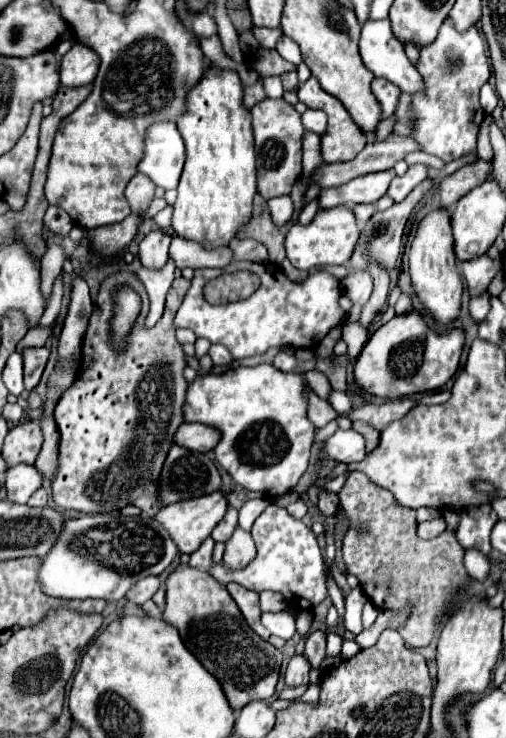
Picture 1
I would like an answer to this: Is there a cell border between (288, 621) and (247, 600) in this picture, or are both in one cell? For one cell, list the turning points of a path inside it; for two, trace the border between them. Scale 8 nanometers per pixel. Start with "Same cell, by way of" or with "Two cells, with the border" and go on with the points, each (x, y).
Two cells, with the border (262, 612), (260, 617), (261, 624), (273, 636), (278, 636), (286, 641)

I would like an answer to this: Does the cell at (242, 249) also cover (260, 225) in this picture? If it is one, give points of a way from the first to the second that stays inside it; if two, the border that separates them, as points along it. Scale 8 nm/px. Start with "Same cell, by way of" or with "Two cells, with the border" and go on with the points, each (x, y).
Two cells, with the border (239, 237), (240, 239), (254, 238), (255, 240), (261, 242), (261, 244), (264, 244), (269, 253), (269, 263)

